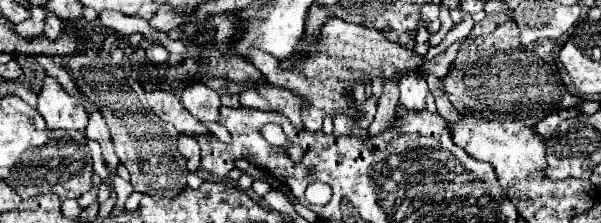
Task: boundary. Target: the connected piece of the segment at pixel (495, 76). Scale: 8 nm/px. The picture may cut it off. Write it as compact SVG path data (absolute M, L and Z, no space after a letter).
M509 19L485 37L463 41L449 75L443 79L443 91L459 113L475 109L475 113L483 113L485 117L519 117L533 127L539 117L581 103L579 97L567 93L561 81L557 69L559 49L549 39L541 39L539 45L521 47L519 29Z

